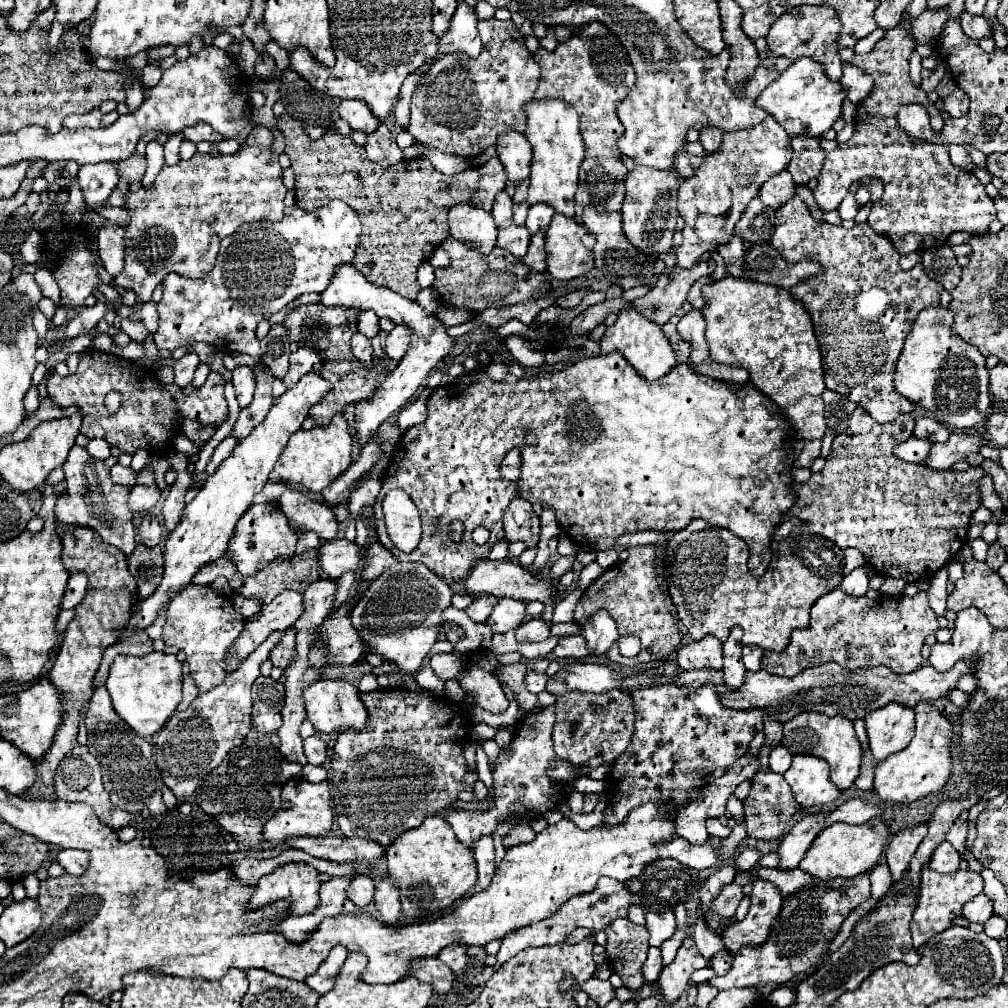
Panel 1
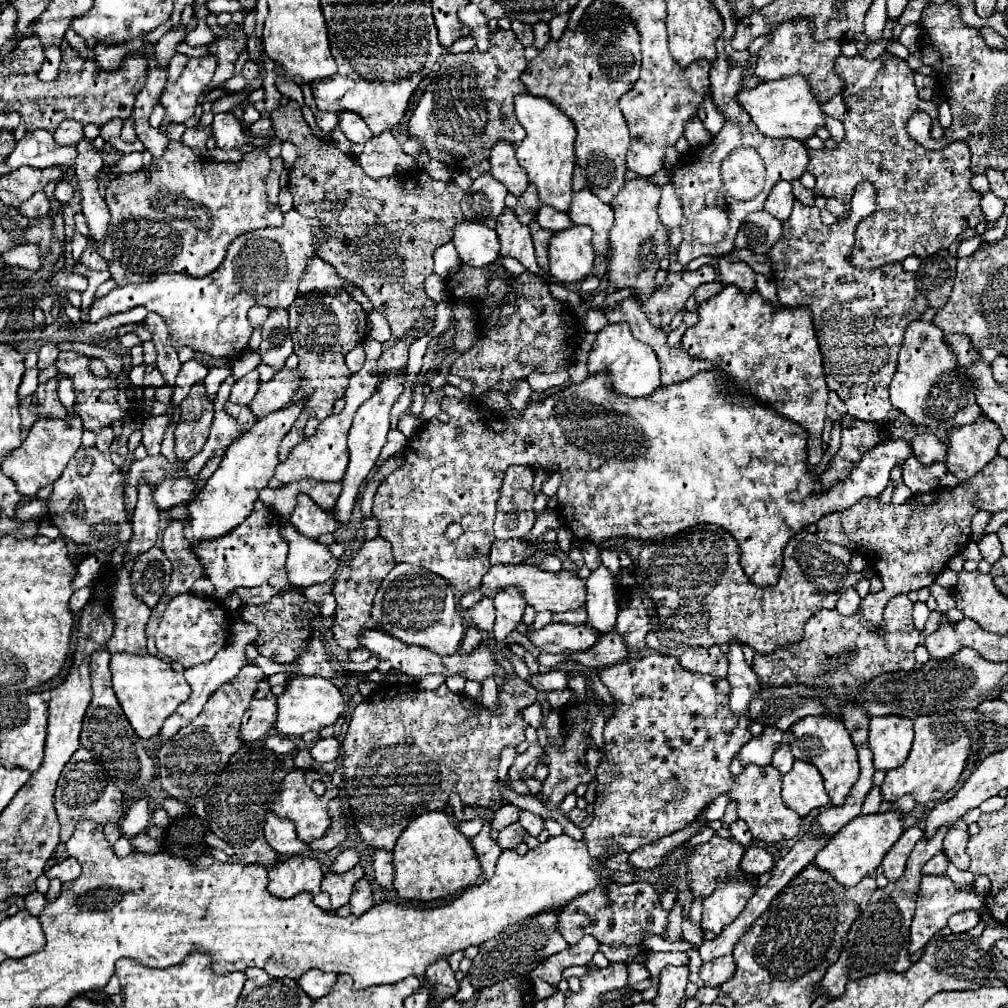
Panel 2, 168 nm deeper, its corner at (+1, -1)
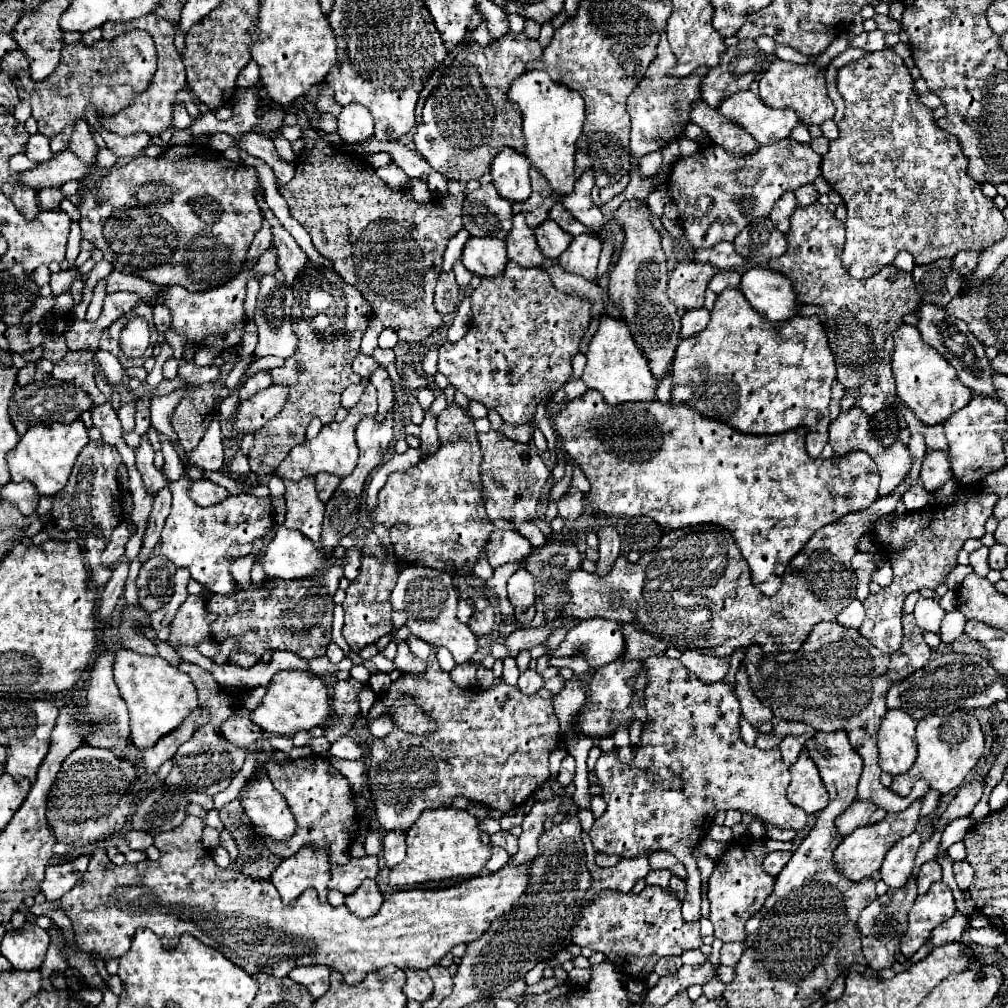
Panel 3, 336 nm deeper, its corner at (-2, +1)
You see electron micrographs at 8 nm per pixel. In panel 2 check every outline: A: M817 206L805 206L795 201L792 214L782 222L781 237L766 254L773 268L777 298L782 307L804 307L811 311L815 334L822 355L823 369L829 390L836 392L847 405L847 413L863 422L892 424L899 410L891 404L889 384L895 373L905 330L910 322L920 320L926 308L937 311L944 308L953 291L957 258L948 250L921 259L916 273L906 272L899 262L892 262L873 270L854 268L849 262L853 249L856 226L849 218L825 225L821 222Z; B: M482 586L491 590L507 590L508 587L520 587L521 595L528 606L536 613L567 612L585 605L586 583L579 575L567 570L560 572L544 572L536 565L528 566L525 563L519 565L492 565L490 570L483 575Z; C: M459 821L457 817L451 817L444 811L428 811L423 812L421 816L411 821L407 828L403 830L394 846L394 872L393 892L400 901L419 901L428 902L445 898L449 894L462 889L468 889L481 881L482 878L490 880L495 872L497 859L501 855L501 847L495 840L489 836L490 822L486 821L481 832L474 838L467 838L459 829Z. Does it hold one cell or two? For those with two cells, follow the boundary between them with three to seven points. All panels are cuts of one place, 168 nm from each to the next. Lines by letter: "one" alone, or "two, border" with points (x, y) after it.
A: two, border (915, 273), (915, 287), (925, 298), (928, 306)
B: one
C: two, border (470, 839), (476, 858), (481, 866), (482, 877)

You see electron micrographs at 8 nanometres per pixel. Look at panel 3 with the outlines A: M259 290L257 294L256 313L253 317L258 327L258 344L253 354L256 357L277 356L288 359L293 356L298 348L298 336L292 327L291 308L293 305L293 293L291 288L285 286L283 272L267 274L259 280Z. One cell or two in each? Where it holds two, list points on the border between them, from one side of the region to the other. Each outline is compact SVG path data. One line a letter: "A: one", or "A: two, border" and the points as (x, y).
A: one

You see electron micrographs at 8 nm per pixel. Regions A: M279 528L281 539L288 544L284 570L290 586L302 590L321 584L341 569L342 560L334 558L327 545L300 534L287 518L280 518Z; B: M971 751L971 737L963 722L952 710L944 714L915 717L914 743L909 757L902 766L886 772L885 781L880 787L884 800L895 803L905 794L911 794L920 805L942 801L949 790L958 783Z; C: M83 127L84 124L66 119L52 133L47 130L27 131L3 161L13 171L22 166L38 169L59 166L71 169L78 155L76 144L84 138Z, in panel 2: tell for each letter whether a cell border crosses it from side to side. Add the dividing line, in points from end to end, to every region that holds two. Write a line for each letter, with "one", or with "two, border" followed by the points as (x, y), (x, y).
A: one
B: one
C: two, border (52, 132), (53, 138), (58, 143), (62, 145), (75, 145)

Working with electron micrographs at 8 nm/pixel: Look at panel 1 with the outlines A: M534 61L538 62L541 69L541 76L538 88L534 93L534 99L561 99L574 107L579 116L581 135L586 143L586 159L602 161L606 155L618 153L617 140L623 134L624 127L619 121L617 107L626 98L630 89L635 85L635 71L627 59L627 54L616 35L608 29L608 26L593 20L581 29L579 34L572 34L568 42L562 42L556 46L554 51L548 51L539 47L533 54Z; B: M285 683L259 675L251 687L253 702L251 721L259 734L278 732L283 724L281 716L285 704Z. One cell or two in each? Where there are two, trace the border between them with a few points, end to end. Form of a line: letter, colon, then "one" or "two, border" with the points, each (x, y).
A: one
B: one

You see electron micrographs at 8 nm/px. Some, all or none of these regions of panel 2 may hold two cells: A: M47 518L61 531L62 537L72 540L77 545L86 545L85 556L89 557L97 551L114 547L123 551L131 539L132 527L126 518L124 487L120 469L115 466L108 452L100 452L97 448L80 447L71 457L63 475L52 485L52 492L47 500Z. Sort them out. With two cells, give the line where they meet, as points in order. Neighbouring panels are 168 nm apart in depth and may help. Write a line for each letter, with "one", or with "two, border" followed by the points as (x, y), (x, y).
A: one

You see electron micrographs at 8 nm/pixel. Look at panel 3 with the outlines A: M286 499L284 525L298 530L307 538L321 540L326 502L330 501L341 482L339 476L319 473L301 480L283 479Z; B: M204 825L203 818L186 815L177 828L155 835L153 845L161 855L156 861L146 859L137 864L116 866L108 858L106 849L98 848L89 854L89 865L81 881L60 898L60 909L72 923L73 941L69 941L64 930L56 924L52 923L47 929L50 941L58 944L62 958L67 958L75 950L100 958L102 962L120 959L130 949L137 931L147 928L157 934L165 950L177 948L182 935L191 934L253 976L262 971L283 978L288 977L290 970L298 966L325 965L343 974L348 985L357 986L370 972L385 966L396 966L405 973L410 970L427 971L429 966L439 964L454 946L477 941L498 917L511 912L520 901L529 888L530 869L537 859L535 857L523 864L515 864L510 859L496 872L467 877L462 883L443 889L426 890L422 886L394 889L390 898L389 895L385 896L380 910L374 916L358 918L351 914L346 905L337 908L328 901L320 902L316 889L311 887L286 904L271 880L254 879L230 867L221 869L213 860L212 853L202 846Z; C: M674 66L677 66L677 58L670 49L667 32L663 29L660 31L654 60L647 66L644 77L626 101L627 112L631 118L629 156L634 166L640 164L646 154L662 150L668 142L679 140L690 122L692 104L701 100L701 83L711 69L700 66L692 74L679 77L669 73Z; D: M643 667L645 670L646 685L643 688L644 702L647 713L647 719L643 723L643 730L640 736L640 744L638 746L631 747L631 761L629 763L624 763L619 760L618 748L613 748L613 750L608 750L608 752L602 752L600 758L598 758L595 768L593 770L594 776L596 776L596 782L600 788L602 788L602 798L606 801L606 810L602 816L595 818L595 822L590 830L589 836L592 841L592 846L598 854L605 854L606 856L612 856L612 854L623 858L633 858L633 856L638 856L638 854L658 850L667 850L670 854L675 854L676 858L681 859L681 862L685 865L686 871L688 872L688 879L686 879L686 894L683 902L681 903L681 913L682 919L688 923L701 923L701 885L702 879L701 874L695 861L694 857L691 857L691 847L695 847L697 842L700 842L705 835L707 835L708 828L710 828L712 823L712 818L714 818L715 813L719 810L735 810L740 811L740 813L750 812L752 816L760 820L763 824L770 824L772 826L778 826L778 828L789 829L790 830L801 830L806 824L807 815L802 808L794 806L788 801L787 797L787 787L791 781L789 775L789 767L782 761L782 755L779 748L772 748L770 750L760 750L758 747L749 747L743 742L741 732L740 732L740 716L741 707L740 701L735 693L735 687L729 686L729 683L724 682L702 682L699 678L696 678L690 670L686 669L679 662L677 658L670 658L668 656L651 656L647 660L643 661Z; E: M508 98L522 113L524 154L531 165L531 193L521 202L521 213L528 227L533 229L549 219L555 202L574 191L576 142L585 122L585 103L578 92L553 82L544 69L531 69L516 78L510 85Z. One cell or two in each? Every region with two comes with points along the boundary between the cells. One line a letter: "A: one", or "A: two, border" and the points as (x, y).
A: two, border (315, 477), (314, 489), (317, 497), (325, 504)
B: one
C: one
D: one
E: two, border (531, 167), (546, 180), (549, 187), (560, 197)

